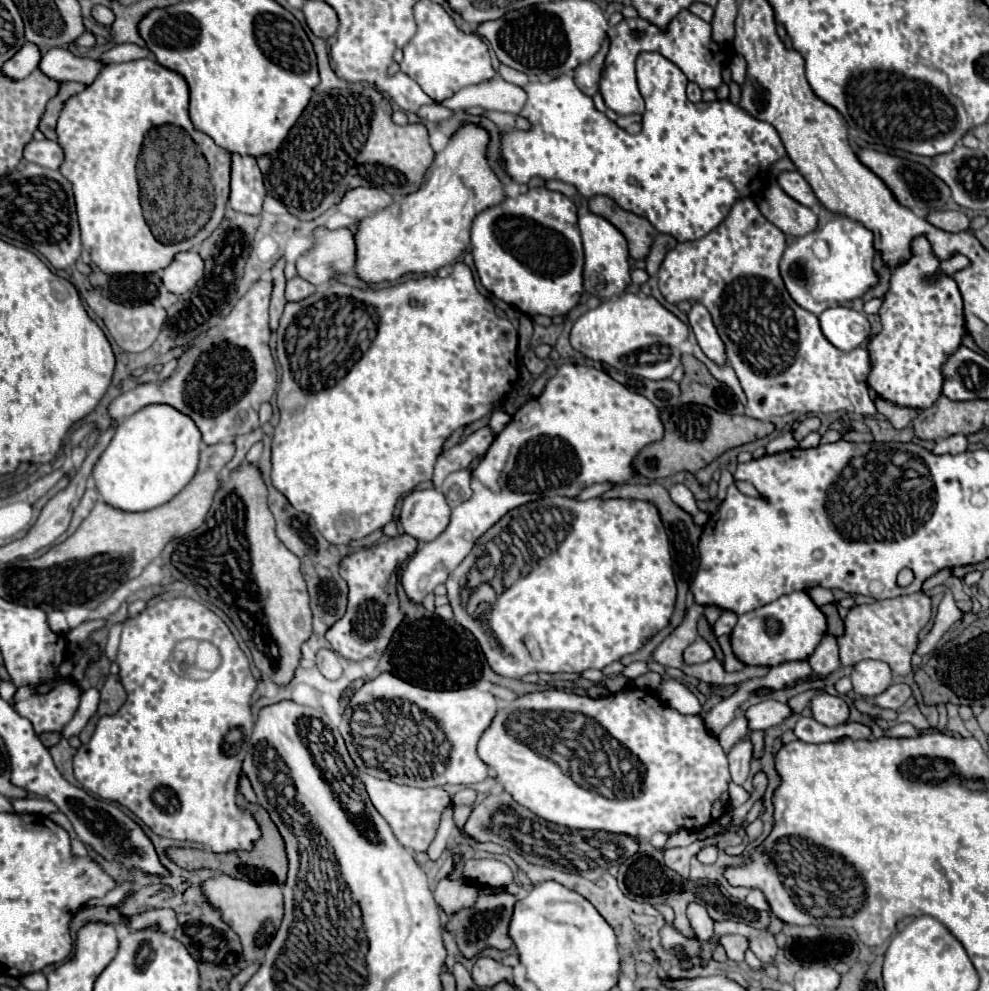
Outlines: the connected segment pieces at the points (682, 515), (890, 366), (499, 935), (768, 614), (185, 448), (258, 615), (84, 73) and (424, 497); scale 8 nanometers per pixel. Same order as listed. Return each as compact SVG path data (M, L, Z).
M621 484L621 486L615 486L613 490L605 492L601 498L635 498L635 500L645 500L645 502L651 502L657 506L659 514L661 514L661 520L665 524L665 532L669 536L669 544L671 544L671 556L673 556L673 572L675 572L675 578L677 578L677 588L679 588L679 602L683 602L683 596L687 594L689 590L689 582L691 578L695 576L697 572L697 566L699 566L699 550L697 550L697 544L699 544L699 538L701 538L701 526L697 526L693 522L693 516L687 514L685 510L681 510L679 506L675 506L669 498L669 492L659 486L659 484Z
M925 238L913 240L913 258L897 266L891 274L891 286L879 310L883 330L869 340L869 386L885 400L909 406L929 408L941 396L943 376L941 366L949 354L953 354L965 332L963 328L963 302L957 284L951 276L937 276L937 280L925 280L937 272L939 260L931 252Z
M495 894L495 896L479 896L477 902L469 908L461 908L461 912L455 912L449 916L445 930L455 936L455 944L463 958L477 958L485 948L495 950L509 950L513 946L511 938L507 936L507 926L511 920L515 898L509 894Z
M791 592L757 610L739 616L731 632L731 648L737 660L749 666L777 666L789 660L805 660L827 632L823 612L813 604L807 592Z
M149 404L117 426L113 440L109 442L109 446L105 448L105 452L101 454L101 458L93 468L97 492L109 506L125 512L143 512L143 510L157 508L169 502L173 496L177 496L195 476L201 442L203 442L201 432L197 424L189 420L189 416L177 412L175 408L169 408L169 404Z
M241 464L227 472L215 492L213 504L205 522L177 540L177 548L165 548L161 560L167 568L177 570L181 582L191 584L201 600L219 606L237 626L241 638L247 642L253 662L269 680L285 686L301 658L301 644L311 636L311 608L305 580L299 572L299 558L281 544L275 534L275 518L267 508L267 486L261 470L255 464Z
M51 48L47 54L43 54L39 68L53 80L75 80L81 84L93 84L105 64L93 58L77 58L67 48Z
M439 488L413 490L403 498L401 526L417 540L437 538L449 524L451 508Z

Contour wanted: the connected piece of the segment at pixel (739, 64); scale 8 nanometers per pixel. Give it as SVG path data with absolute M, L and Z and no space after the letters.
M735 56L733 62L731 62L731 78L737 82L737 84L743 84L745 80L745 58L743 56Z

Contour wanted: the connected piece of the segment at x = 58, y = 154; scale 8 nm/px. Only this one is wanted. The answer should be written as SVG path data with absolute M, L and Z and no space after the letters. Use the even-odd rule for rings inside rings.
M31 140L25 146L23 156L25 156L25 160L29 160L33 164L39 164L39 166L45 166L51 170L59 170L61 160L65 158L65 154L61 152L61 146L53 140L41 140L41 142Z

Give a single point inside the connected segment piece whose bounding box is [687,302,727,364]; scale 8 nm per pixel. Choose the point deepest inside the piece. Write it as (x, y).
(700, 320)

